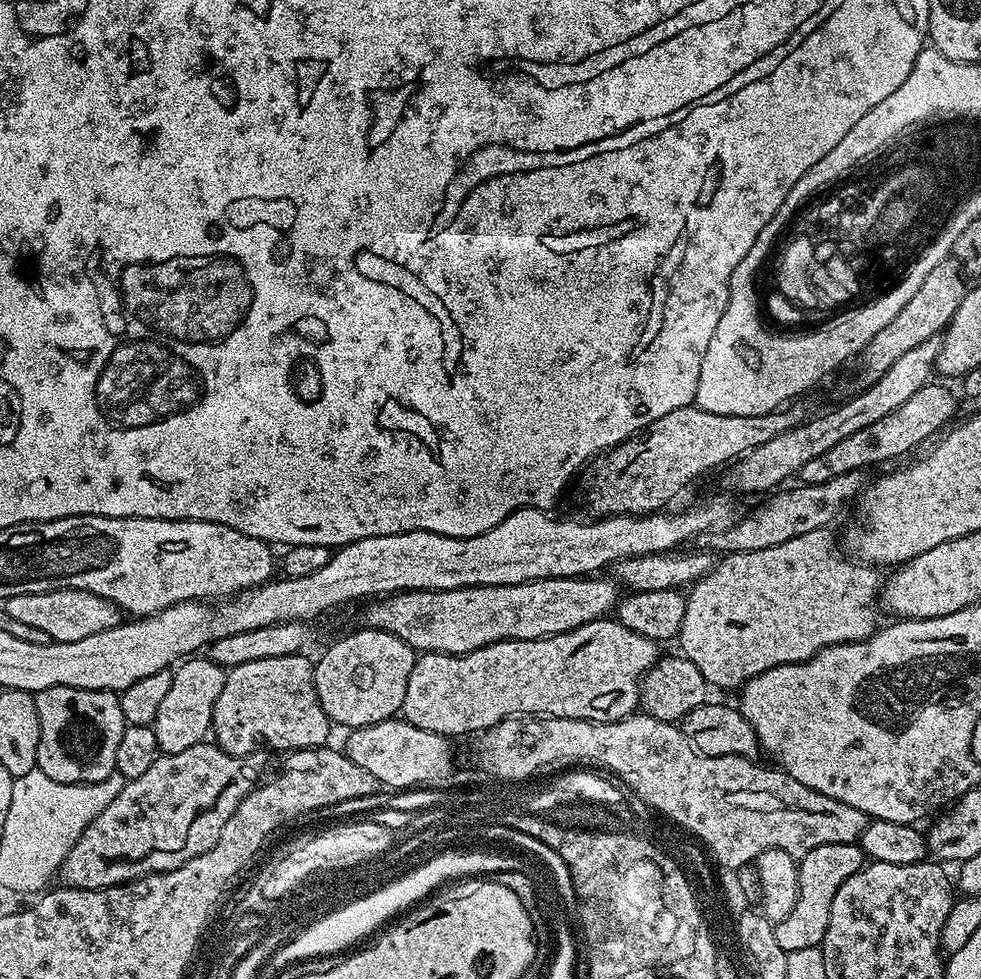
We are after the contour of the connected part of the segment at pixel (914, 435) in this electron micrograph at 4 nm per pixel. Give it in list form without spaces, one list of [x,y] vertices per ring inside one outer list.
[[[936,383],[924,384],[922,390],[918,390],[907,402],[898,406],[898,410],[886,414],[886,418],[850,434],[850,438],[845,438],[831,450],[826,450],[826,454],[818,454],[818,458],[806,462],[806,466],[802,466],[798,474],[799,479],[806,484],[830,482],[830,478],[838,478],[838,474],[850,474],[850,470],[869,470],[875,464],[884,464],[887,460],[896,460],[899,456],[914,451],[919,444],[927,445],[957,419],[955,394]]]

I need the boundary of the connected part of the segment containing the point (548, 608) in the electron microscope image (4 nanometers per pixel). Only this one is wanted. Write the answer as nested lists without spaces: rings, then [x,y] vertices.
[[[604,574],[542,578],[514,586],[397,592],[373,599],[367,605],[369,608],[364,612],[362,624],[402,638],[402,642],[420,654],[441,652],[447,656],[461,656],[503,640],[541,640],[566,634],[578,626],[605,619],[621,596],[615,579],[608,577],[607,580]]]

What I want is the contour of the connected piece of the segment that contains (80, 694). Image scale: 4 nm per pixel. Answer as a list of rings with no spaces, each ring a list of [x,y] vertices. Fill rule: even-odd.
[[[54,686],[35,693],[40,737],[36,766],[46,778],[67,784],[93,784],[116,771],[114,753],[126,727],[120,697],[115,692]]]

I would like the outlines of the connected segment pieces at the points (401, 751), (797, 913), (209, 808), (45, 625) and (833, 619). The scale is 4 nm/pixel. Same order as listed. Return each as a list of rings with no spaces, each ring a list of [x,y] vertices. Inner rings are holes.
[[[403,718],[353,728],[345,736],[348,737],[344,740],[342,751],[350,758],[350,762],[362,766],[362,770],[370,770],[374,778],[386,780],[397,790],[414,789],[414,780],[435,776],[437,768],[443,773],[454,768],[449,737],[439,736],[430,730],[418,730],[418,726]]]
[[[826,843],[825,846],[816,846],[799,859],[798,899],[790,914],[779,924],[773,925],[778,946],[784,952],[819,947],[829,926],[834,894],[842,882],[856,874],[865,863],[866,857],[859,843]]]
[[[212,742],[195,744],[190,746],[190,750],[182,750],[173,756],[162,754],[154,762],[154,766],[148,767],[139,778],[125,782],[118,798],[114,798],[114,802],[110,802],[110,806],[106,806],[106,810],[102,810],[102,814],[98,814],[98,818],[94,818],[94,822],[90,822],[90,826],[86,826],[86,830],[82,830],[78,842],[74,842],[70,854],[66,854],[66,858],[62,862],[58,873],[59,883],[66,888],[85,888],[86,890],[117,888],[119,884],[128,884],[131,880],[141,880],[143,876],[153,876],[156,872],[169,872],[178,866],[182,866],[190,858],[198,858],[198,854],[206,854],[206,850],[210,850],[218,836],[220,836],[222,826],[226,826],[226,822],[230,822],[230,814],[234,814],[234,810],[238,810],[242,798],[246,798],[252,793],[252,789],[261,783],[262,775],[260,776],[260,771],[264,768],[262,757],[263,755],[260,754],[251,756],[226,754]]]
[[[73,588],[14,594],[3,601],[2,607],[10,618],[26,626],[34,626],[34,630],[42,630],[42,634],[46,634],[52,642],[79,642],[81,638],[90,638],[90,634],[102,634],[102,630],[110,630],[122,623],[122,613],[116,605],[98,594]]]
[[[831,527],[819,528],[810,530],[810,534],[798,534],[798,538],[790,538],[790,542],[782,542],[782,546],[766,546],[766,550],[750,550],[749,552],[729,552],[721,559],[724,560],[721,564],[719,561],[701,580],[697,580],[687,589],[686,618],[682,618],[682,628],[678,637],[679,651],[687,660],[694,662],[694,666],[698,666],[702,678],[713,689],[739,689],[750,678],[754,678],[774,666],[797,664],[810,659],[823,648],[829,648],[835,644],[858,642],[870,638],[876,633],[878,627],[876,608],[878,612],[878,597],[882,592],[882,576],[876,573],[879,571],[875,567],[859,563],[845,555],[838,547],[837,537],[836,540],[832,537],[832,531]]]

